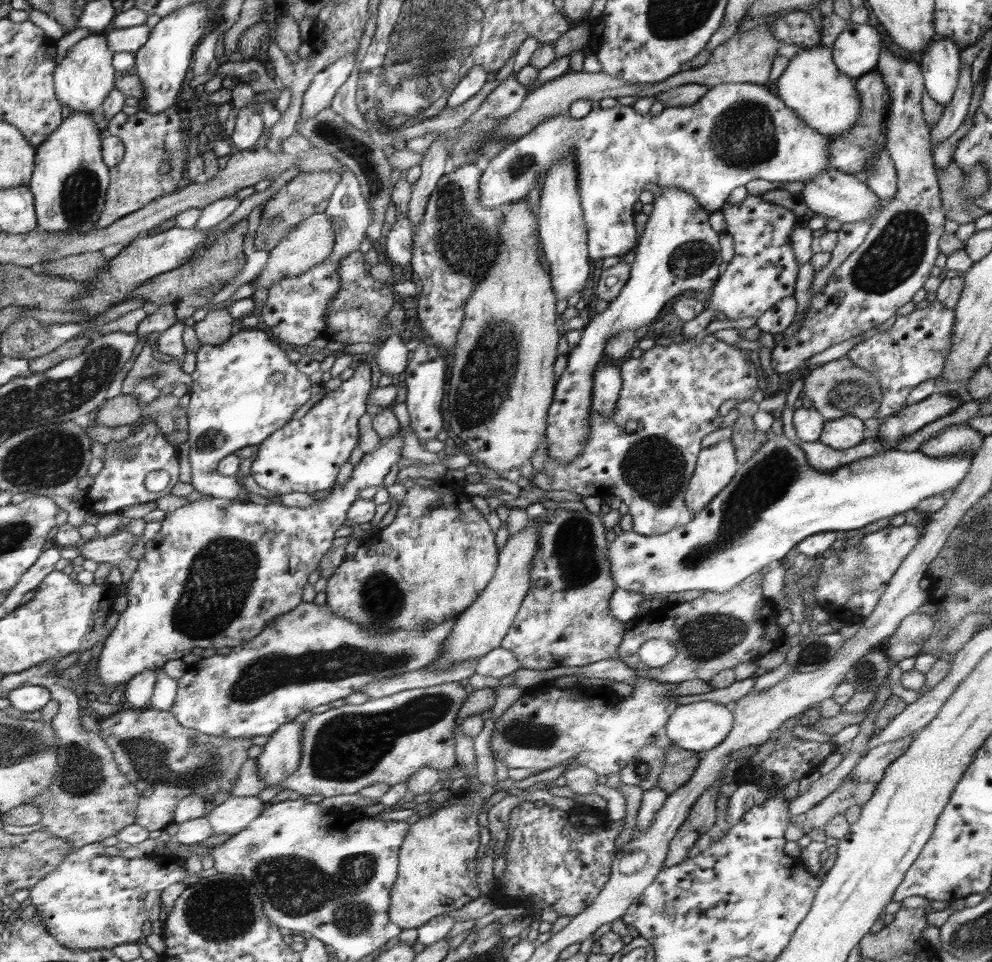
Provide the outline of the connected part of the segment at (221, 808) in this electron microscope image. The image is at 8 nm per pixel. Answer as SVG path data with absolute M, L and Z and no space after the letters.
M259 795L234 797L230 796L216 806L206 817L216 835L238 835L245 831L260 814L270 806Z

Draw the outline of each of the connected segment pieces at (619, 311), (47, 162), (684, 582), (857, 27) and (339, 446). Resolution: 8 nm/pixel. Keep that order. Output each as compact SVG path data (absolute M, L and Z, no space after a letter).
M680 187L661 189L652 202L654 208L648 215L646 229L640 236L639 247L634 252L634 262L629 264L629 280L620 294L608 304L602 313L596 313L585 324L582 339L567 354L567 366L556 384L555 402L548 415L547 454L558 463L579 458L591 438L593 392L596 367L606 353L606 343L620 332L634 332L650 326L658 318L660 310L682 292L708 292L714 280L720 277L720 246L718 232L710 226L710 212Z
M72 111L64 122L51 133L47 142L38 146L35 155L35 170L28 187L35 198L35 213L38 214L38 230L48 233L87 233L94 229L106 208L107 188L111 172L103 159L103 140L100 130L92 119L92 111Z
M784 433L780 434L780 436L771 434L768 442L764 443L764 446L760 447L760 450L752 455L752 459L748 459L748 462L739 465L738 474L732 480L732 483L720 492L720 494L716 495L716 498L712 499L712 502L708 503L708 506L704 507L704 510L695 513L695 518L692 519L692 522L675 528L674 531L656 536L641 535L634 531L622 531L622 534L613 535L611 546L608 547L608 556L610 557L612 568L611 572L617 586L628 590L628 592L638 592L638 594L645 595L646 598L651 594L657 595L662 593L672 596L672 592L684 592L684 590L728 592L742 583L748 576L760 571L764 566L777 564L794 546L798 546L802 540L806 540L809 536L819 535L822 532L837 532L841 530L842 532L848 532L857 528L861 529L868 526L868 524L872 524L872 522L876 522L876 520L880 520L880 518L895 516L896 514L902 514L907 510L914 509L924 498L934 496L935 494L942 494L948 489L955 490L959 487L960 482L964 481L965 476L968 475L970 463L972 463L972 456L932 457L923 453L920 449L916 450L916 452L906 452L886 448L886 450L882 450L874 456L858 459L840 467L838 470L834 469L832 471L822 472L808 464L807 453L804 452L804 449L798 443L788 439Z
M849 22L832 44L832 57L840 72L857 79L876 68L880 48L882 38L874 26Z
M368 361L360 364L348 380L328 391L304 417L291 420L260 444L250 474L260 487L276 494L329 490L336 484L340 466L358 446L358 418L366 414L366 396L372 390Z

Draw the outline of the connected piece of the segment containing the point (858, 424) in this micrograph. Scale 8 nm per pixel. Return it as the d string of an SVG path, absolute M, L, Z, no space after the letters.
M845 416L826 421L818 441L834 450L846 450L864 442L868 435L860 417Z

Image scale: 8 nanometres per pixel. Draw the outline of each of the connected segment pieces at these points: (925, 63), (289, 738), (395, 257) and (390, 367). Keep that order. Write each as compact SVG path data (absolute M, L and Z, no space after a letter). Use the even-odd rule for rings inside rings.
M944 37L942 41L932 43L920 59L928 95L946 108L958 86L960 66L963 64L961 48L953 39Z
M288 722L264 744L262 754L256 759L258 775L266 783L264 788L284 782L288 775L299 770L303 759L303 731L300 722Z
M397 214L396 223L386 236L386 254L395 266L408 270L412 259L413 229L410 220L403 214Z
M397 334L391 335L383 343L378 354L371 357L378 363L381 373L393 375L404 372L407 369L412 345L403 341L403 338Z

